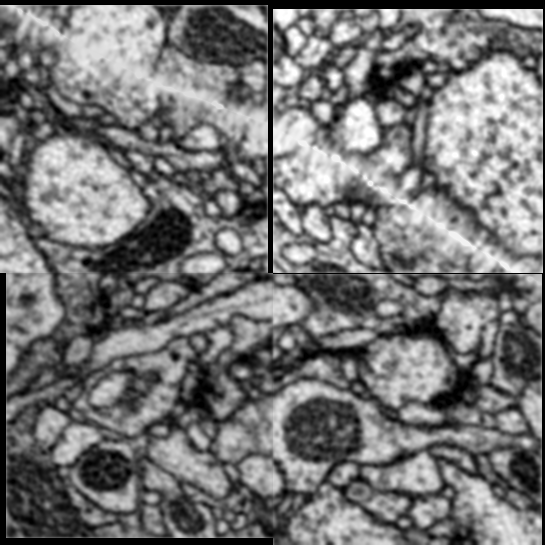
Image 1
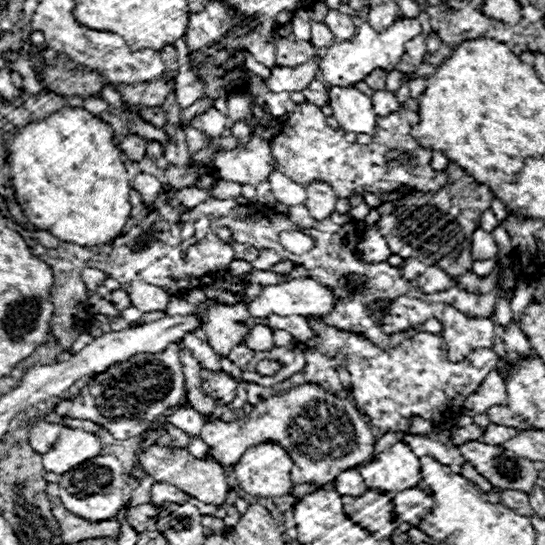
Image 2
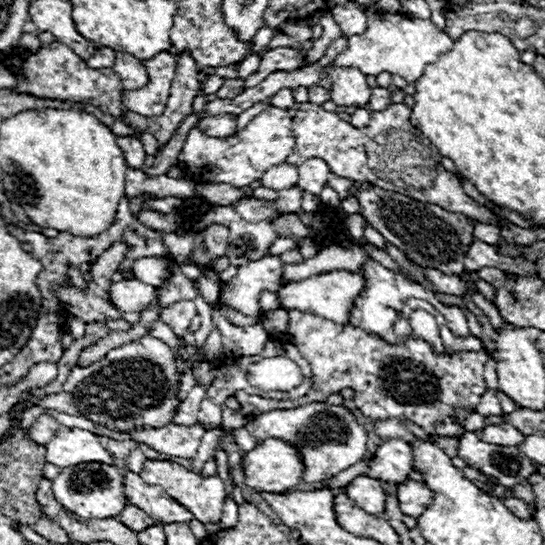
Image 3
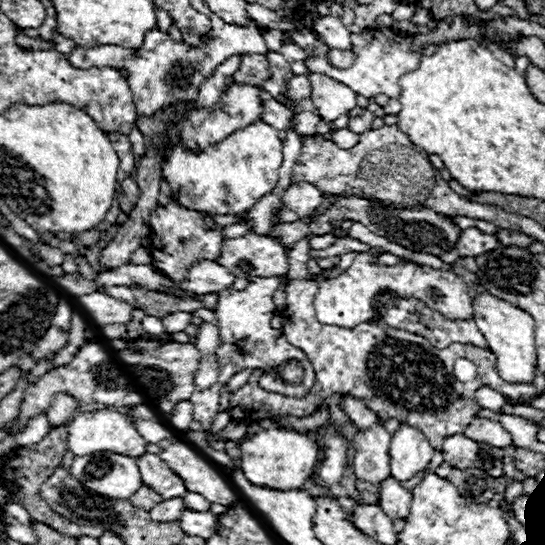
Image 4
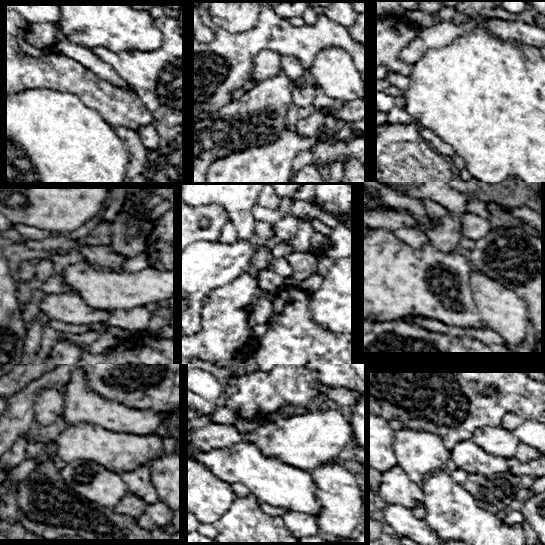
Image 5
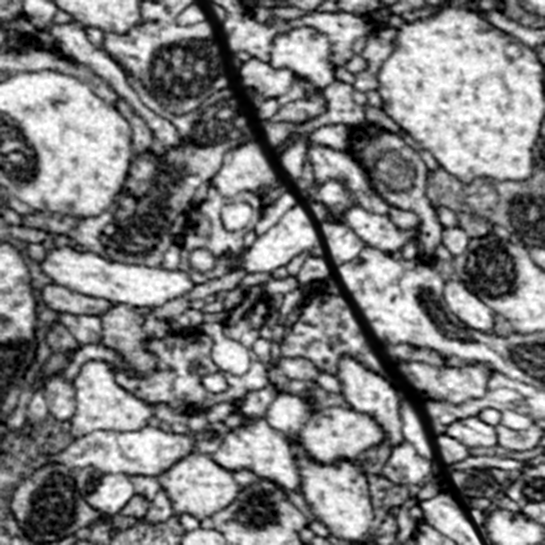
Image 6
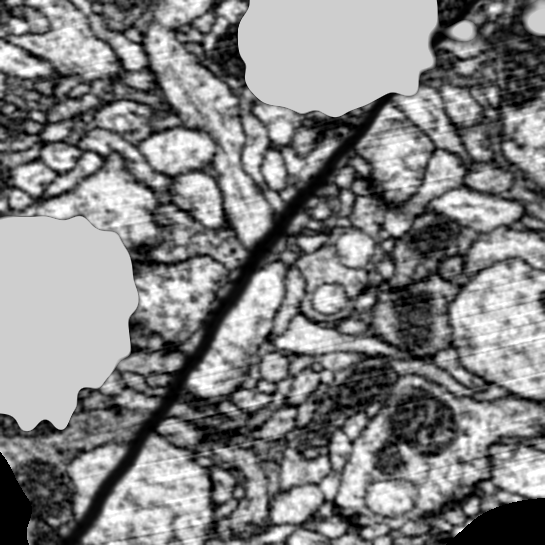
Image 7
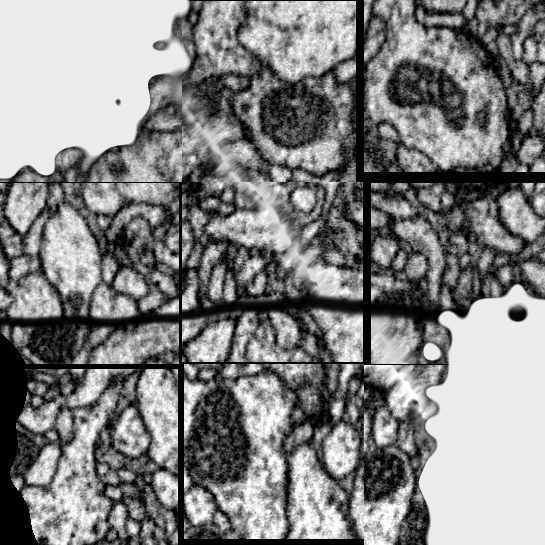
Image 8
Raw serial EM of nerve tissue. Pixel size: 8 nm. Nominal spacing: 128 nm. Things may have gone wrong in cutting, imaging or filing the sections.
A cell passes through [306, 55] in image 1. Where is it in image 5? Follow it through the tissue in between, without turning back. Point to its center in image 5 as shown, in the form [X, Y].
[267, 65]

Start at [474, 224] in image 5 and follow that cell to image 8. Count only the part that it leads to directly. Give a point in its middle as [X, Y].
[384, 425]

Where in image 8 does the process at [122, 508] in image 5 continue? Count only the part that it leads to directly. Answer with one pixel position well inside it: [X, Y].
[11, 243]

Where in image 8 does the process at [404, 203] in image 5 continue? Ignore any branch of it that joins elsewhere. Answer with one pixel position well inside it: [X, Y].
[416, 266]

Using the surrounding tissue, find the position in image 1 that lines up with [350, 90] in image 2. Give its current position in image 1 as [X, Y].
[344, 94]

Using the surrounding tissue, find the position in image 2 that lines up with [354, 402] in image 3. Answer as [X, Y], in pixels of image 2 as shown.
[349, 402]

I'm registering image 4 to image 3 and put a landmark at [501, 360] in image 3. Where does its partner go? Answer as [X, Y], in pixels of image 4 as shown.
[498, 351]

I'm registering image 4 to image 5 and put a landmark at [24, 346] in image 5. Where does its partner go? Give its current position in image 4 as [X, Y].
[46, 320]

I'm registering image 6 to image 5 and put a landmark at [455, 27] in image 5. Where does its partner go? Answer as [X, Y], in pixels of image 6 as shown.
[441, 21]

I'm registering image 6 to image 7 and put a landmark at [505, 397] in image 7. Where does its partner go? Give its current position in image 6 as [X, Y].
[92, 74]

